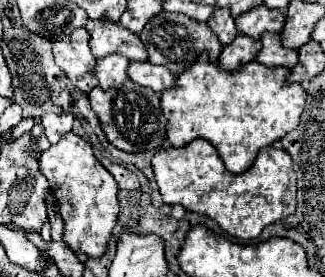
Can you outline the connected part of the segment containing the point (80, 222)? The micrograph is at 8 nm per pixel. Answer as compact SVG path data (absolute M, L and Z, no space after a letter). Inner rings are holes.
M75 133L63 135L57 145L51 145L51 149L41 153L39 169L47 177L51 193L61 209L59 215L65 223L61 239L73 253L83 253L93 259L103 257L119 215L119 187L113 175L95 159L91 145Z

